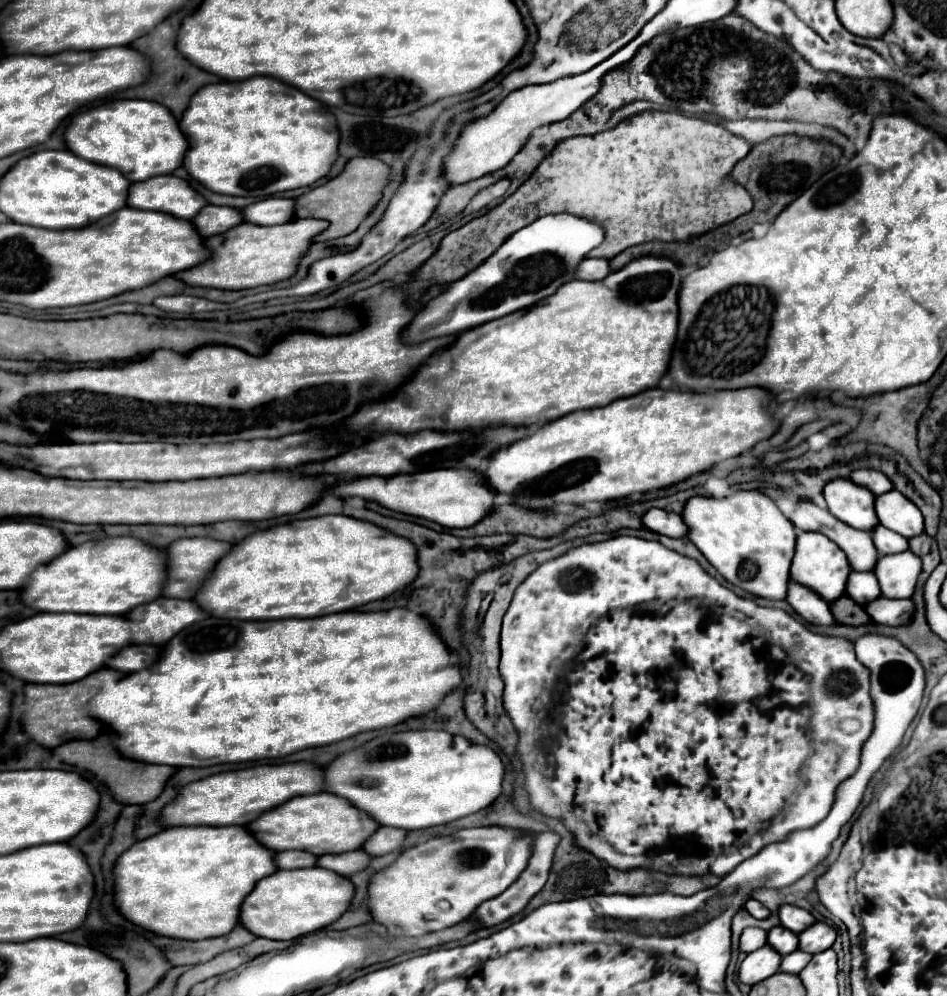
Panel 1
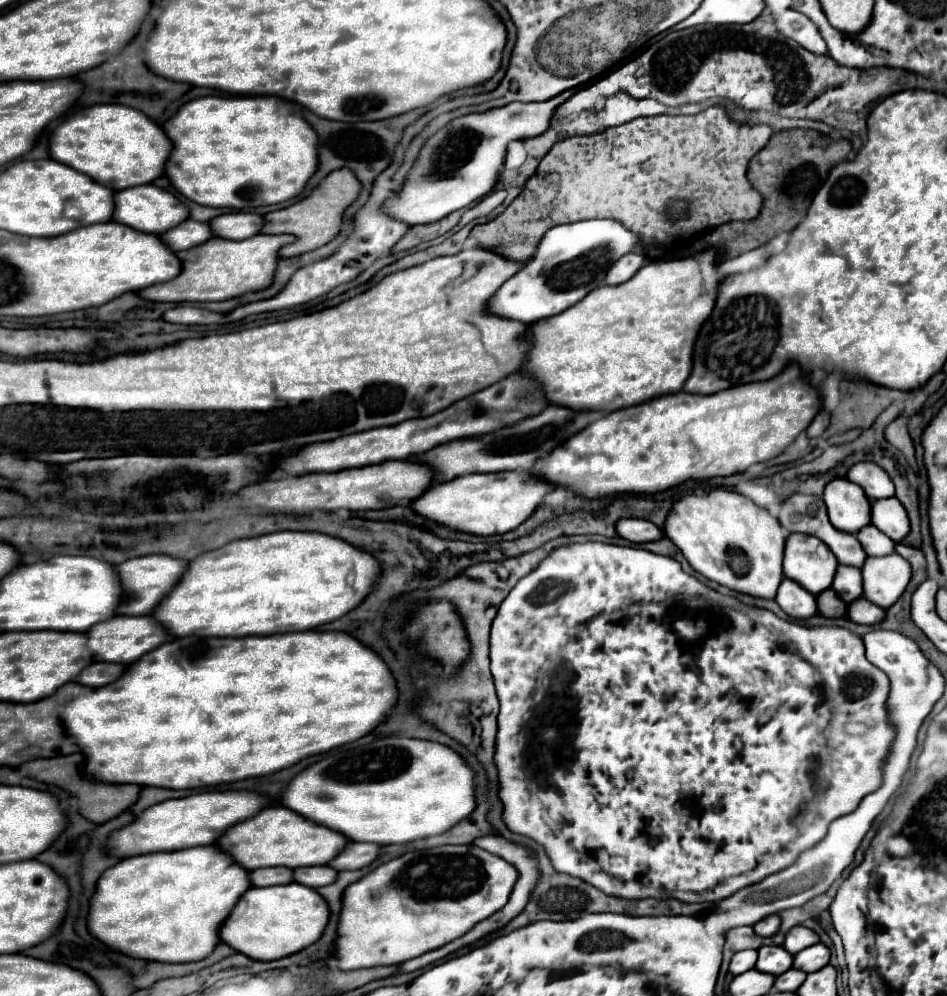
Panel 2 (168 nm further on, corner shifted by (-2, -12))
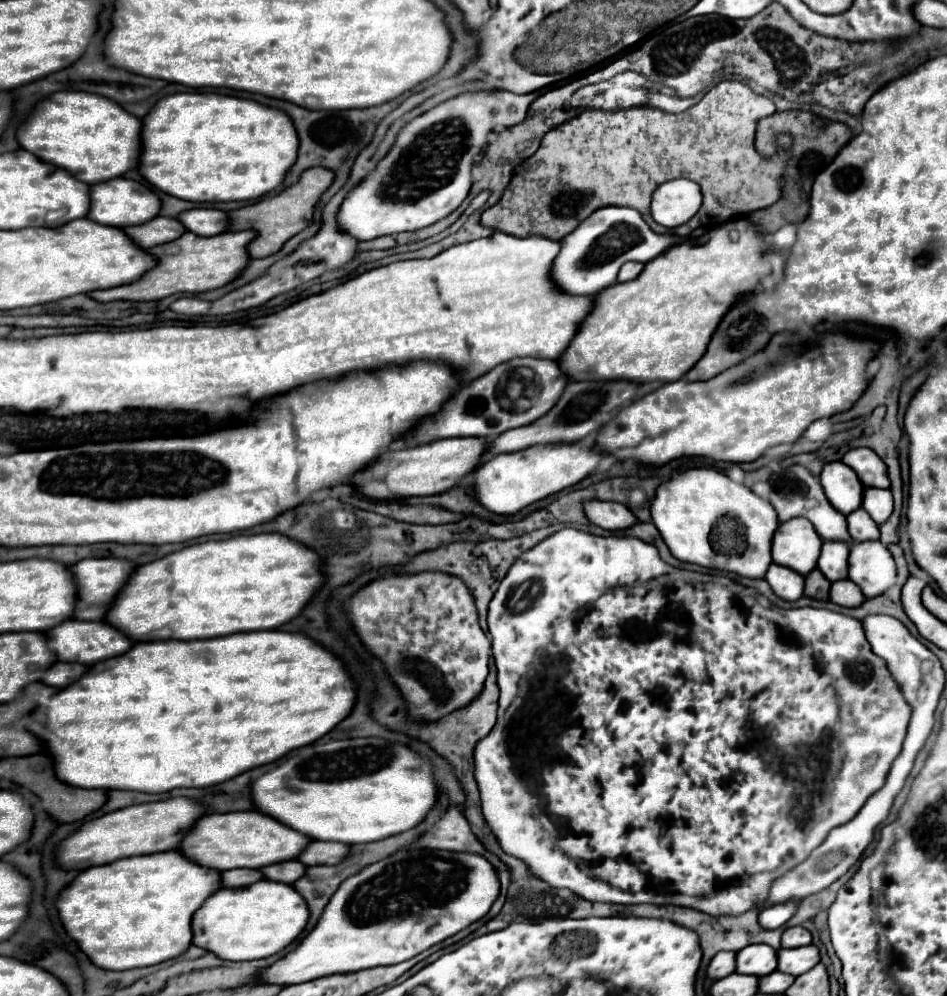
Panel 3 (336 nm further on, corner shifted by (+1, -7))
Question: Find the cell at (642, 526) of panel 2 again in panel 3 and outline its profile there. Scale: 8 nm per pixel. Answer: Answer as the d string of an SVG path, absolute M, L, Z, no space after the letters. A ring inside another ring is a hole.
M585 500L583 512L589 522L603 530L623 530L637 522L631 510L619 502L601 502L601 500Z

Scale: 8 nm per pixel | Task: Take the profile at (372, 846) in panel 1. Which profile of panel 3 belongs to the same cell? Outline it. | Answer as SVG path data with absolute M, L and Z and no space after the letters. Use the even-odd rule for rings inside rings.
M309 842L303 852L297 856L299 862L305 866L319 866L327 864L331 866L333 862L341 862L341 858L349 852L349 846L341 846L341 842Z

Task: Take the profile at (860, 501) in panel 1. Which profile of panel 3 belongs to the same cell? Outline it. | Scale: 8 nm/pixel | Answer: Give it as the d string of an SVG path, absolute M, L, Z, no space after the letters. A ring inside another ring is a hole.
M829 462L821 472L821 484L835 510L841 514L851 514L863 502L863 490L857 474L843 462Z

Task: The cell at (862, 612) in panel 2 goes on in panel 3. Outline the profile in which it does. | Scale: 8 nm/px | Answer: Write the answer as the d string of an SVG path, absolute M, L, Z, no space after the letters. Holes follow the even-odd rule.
M837 580L837 582L831 584L829 600L839 604L839 606L845 606L845 608L855 608L865 600L865 596L861 594L861 590L859 590L859 586L855 582Z

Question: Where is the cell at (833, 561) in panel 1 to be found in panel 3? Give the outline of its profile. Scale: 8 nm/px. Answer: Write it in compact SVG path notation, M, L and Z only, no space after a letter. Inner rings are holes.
M791 518L781 522L773 534L771 556L773 562L789 566L799 574L809 574L817 566L823 540L815 532L813 524L807 518Z

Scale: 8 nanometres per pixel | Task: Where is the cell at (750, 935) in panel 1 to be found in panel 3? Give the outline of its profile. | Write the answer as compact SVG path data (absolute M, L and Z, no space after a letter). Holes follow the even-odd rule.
M721 952L721 954L715 954L713 960L709 962L709 968L707 968L707 976L711 980L721 980L729 974L735 972L735 962L733 962L735 954L729 954L729 952Z

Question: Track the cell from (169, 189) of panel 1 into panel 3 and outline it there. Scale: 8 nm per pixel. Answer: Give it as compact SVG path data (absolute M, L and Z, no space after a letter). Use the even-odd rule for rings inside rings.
M113 178L109 182L99 182L89 186L89 212L87 218L97 222L97 224L105 224L105 226L135 226L141 222L149 222L151 218L155 218L161 210L161 202L159 198L141 182L135 180L127 180L127 178Z

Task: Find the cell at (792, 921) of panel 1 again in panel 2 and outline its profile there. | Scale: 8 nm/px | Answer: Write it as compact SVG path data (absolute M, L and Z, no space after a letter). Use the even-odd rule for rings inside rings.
M796 925L796 927L792 927L792 929L786 933L784 949L790 951L792 955L796 955L796 953L802 951L804 947L810 947L810 945L814 945L814 943L818 943L818 941L820 941L820 939L818 939L818 935L816 935L812 929L808 929L808 927L804 927L804 925Z

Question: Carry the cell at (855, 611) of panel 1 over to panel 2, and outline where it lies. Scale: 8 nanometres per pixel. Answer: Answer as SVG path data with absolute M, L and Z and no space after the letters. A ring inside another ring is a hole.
M832 589L824 591L824 593L820 593L816 597L816 601L818 601L820 615L830 617L830 619L834 619L834 617L848 617L848 605L836 595L836 591L832 591Z

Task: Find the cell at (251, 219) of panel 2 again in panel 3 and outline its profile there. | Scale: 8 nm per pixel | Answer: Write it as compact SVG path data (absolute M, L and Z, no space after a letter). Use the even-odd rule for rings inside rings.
M193 208L185 210L179 216L179 222L185 224L185 230L197 236L215 236L227 230L227 212L211 210L211 208Z

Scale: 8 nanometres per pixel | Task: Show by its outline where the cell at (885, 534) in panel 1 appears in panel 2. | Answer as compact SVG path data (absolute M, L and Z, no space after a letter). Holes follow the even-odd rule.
M868 525L862 531L858 531L856 537L862 543L866 555L870 555L870 557L882 557L882 555L896 553L894 551L896 543L890 537L886 537L882 531L878 531L874 525Z

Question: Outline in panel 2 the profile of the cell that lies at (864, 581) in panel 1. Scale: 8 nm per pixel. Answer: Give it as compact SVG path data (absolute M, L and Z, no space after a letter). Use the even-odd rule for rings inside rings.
M838 565L836 579L832 583L832 589L846 601L852 603L860 597L864 597L864 587L862 587L862 573L856 567L844 567Z

